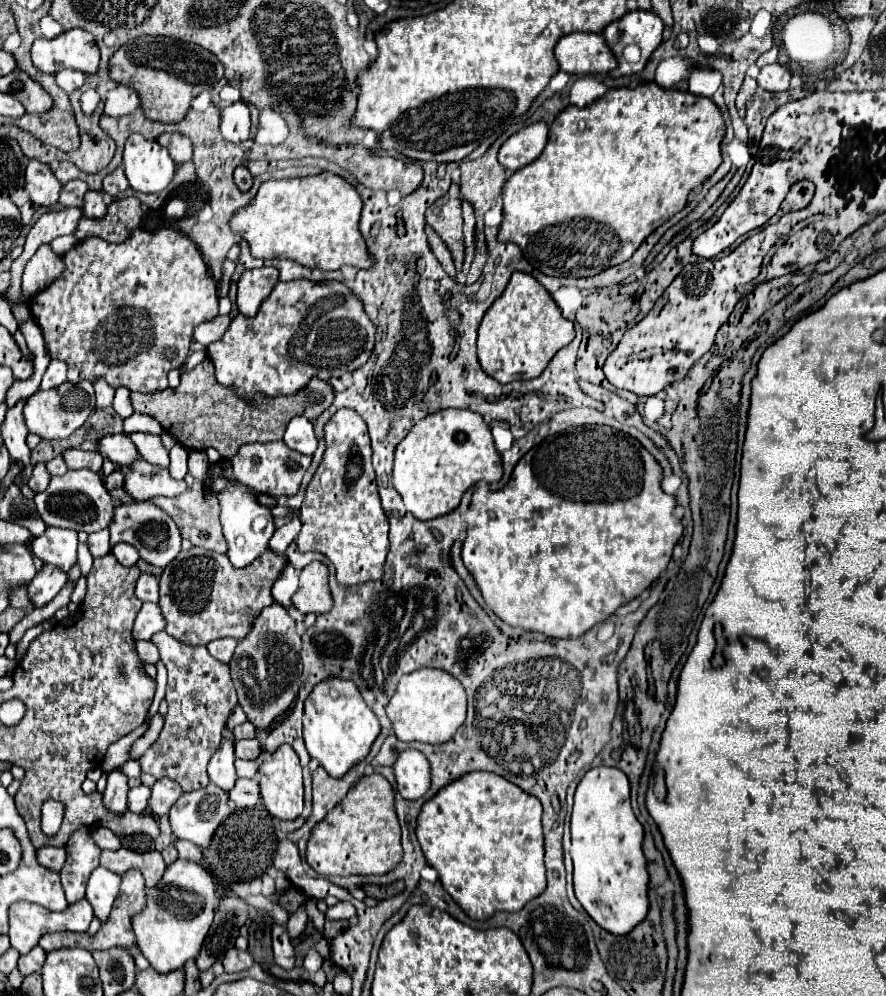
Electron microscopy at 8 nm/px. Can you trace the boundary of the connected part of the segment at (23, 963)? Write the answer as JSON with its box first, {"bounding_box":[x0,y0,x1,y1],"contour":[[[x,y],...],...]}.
{"bounding_box":[17,946,45,976],"contour":[[[35,946],[31,952],[27,952],[19,958],[17,968],[23,976],[27,976],[27,974],[33,974],[33,972],[39,972],[43,960],[45,960],[45,950],[41,946]]]}

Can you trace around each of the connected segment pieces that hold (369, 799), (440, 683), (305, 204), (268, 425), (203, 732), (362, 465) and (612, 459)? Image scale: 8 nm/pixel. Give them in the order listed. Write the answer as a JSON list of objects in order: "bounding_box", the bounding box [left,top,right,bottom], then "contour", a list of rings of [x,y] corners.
[{"bounding_box":[307,774,403,876],"contour":[[[367,774],[351,786],[347,798],[337,804],[307,840],[307,864],[321,876],[387,874],[403,858],[401,828],[393,808],[393,790],[381,774]]]},{"bounding_box":[387,668,467,744],"contour":[[[419,668],[401,676],[393,698],[387,704],[387,716],[393,726],[393,734],[401,742],[425,742],[443,744],[451,740],[455,730],[463,724],[467,710],[467,698],[461,682],[445,670]]]},{"bounding_box":[231,172,371,270],"contour":[[[331,172],[303,178],[267,180],[259,186],[255,200],[231,216],[231,230],[239,234],[255,258],[289,258],[307,268],[339,270],[349,264],[369,268],[371,256],[357,232],[361,198],[357,190]]]},{"bounding_box":[131,358,333,460],"contour":[[[205,358],[199,366],[195,366],[191,372],[181,374],[181,384],[177,388],[165,388],[155,394],[131,394],[131,402],[135,412],[147,414],[163,426],[165,432],[173,434],[179,444],[183,444],[187,450],[207,450],[215,448],[219,454],[223,454],[223,460],[231,460],[231,456],[237,454],[237,450],[247,442],[271,442],[281,440],[281,432],[285,432],[285,424],[297,414],[311,418],[317,418],[325,408],[333,402],[333,388],[329,382],[313,376],[305,388],[291,396],[255,396],[251,402],[237,396],[233,388],[223,388],[215,380],[213,364],[209,358]]]},{"bounding_box":[139,632,237,792],"contour":[[[157,632],[151,638],[167,668],[167,704],[169,712],[159,738],[149,746],[149,750],[139,758],[141,772],[155,778],[169,776],[181,784],[183,792],[191,792],[209,784],[207,762],[219,746],[225,720],[233,706],[237,704],[237,692],[229,676],[229,666],[213,660],[205,646],[187,646],[169,636],[167,632]]]},{"bounding_box":[295,410,389,586],"contour":[[[337,410],[323,432],[325,454],[305,490],[305,500],[299,508],[303,526],[295,542],[301,552],[315,550],[325,554],[335,566],[339,584],[349,586],[377,580],[383,576],[383,564],[389,552],[389,522],[379,504],[367,424],[353,410]]]},{"bounding_box":[461,426,683,638],"contour":[[[581,426],[571,428],[561,434],[553,434],[545,438],[539,446],[531,448],[515,466],[509,482],[501,490],[489,490],[485,486],[479,486],[473,490],[473,498],[467,510],[467,538],[461,548],[461,558],[465,568],[471,572],[477,588],[481,590],[487,606],[507,624],[519,626],[523,630],[541,632],[551,638],[577,638],[585,634],[595,624],[607,620],[621,604],[633,600],[639,596],[645,588],[649,588],[659,574],[667,568],[673,546],[681,538],[683,526],[673,516],[675,498],[665,494],[659,486],[661,482],[661,466],[653,460],[653,456],[631,436],[623,436],[621,432],[609,428],[609,426]]]}]

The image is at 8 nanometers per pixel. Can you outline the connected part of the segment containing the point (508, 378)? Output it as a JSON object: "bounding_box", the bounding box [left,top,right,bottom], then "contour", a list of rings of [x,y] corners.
{"bounding_box":[477,272,573,384],"contour":[[[513,272],[505,292],[485,312],[477,330],[477,354],[481,368],[501,384],[533,380],[551,362],[557,350],[567,346],[573,336],[573,322],[563,318],[551,294],[527,272]]]}

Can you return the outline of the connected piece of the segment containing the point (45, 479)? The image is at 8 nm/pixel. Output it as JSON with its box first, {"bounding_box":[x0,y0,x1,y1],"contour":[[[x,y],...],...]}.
{"bounding_box":[27,464,51,492],"contour":[[[37,464],[37,466],[33,468],[33,472],[31,472],[31,478],[29,478],[27,486],[29,486],[33,492],[43,492],[43,490],[47,488],[49,480],[51,480],[51,476],[47,474],[45,464]]]}

